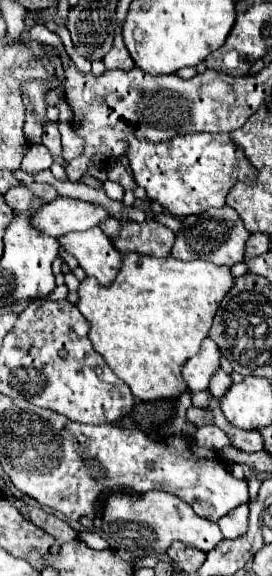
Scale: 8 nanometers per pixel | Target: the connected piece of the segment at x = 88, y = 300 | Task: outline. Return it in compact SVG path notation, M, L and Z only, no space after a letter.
M122 253L122 267L108 287L100 285L94 277L80 281L76 307L90 323L88 339L110 369L132 389L136 399L152 401L178 397L186 391L184 381L180 379L180 367L184 359L192 357L200 349L202 339L208 337L216 307L232 283L234 279L230 275L230 267L218 267L202 259L180 261L172 255L160 259L142 253Z

